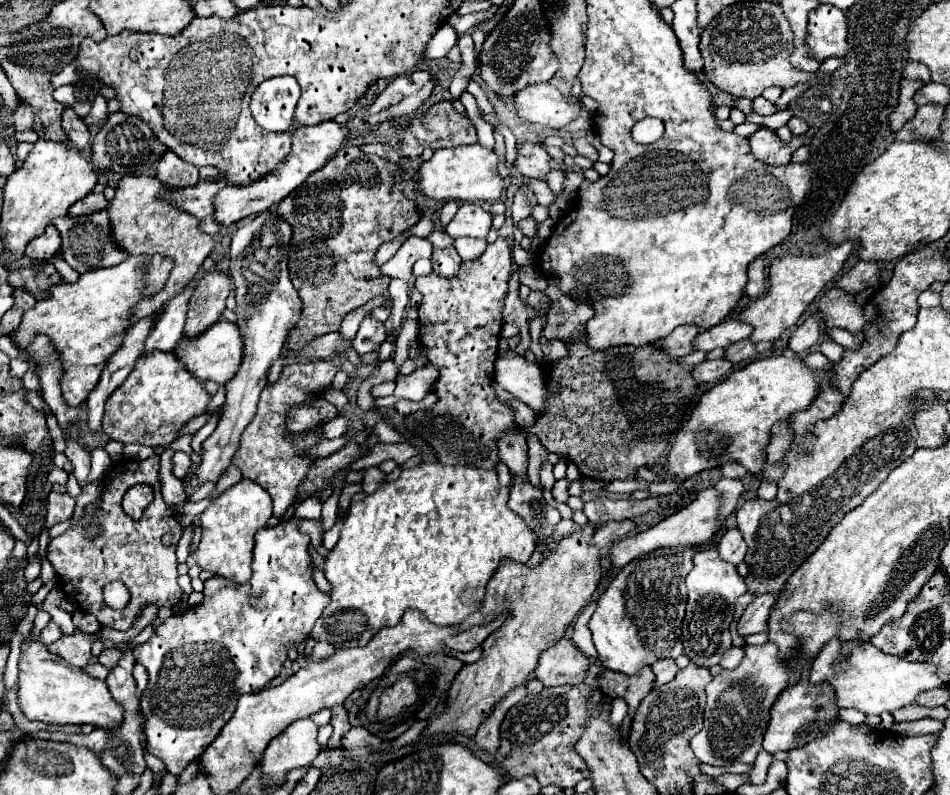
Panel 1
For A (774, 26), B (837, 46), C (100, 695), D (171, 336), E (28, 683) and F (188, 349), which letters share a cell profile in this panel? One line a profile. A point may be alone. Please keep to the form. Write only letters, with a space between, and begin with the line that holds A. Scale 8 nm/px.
A
B
C E
D
F

